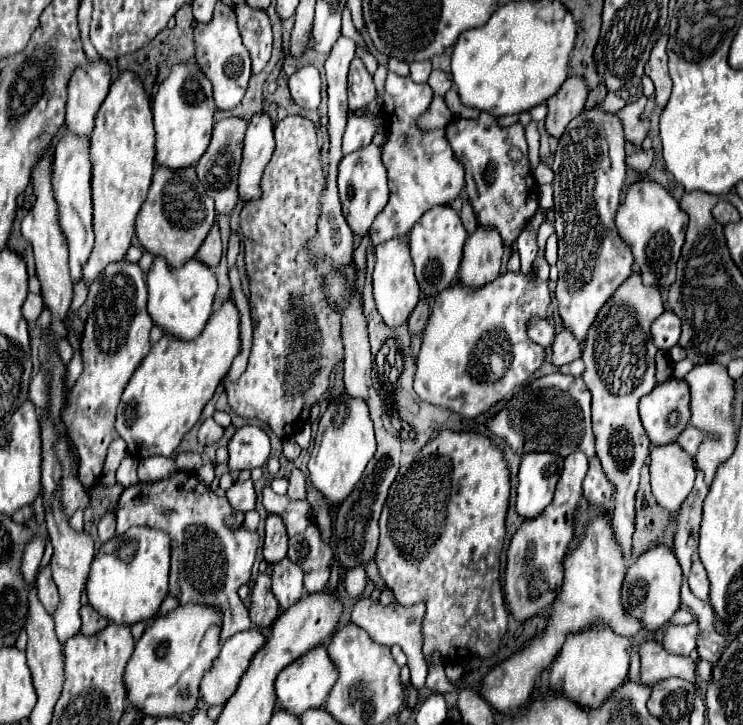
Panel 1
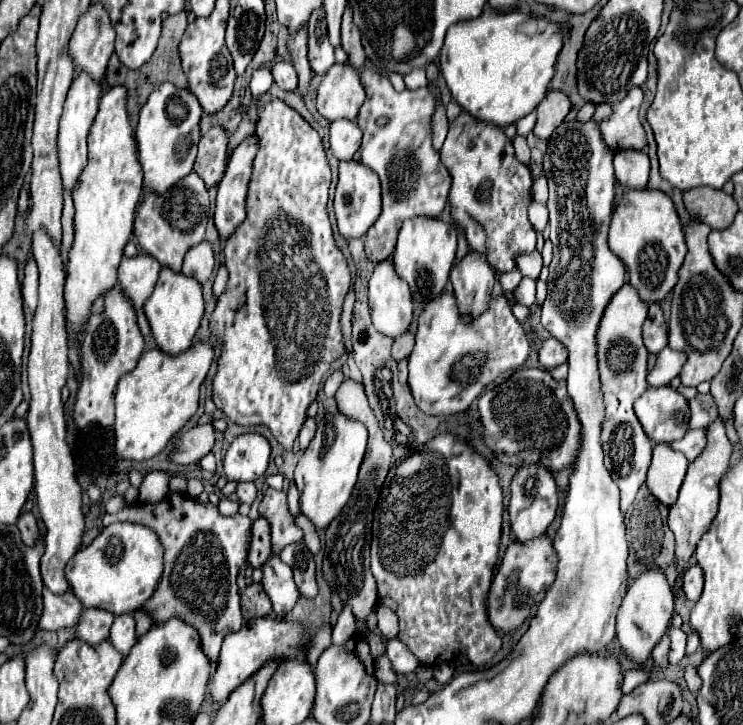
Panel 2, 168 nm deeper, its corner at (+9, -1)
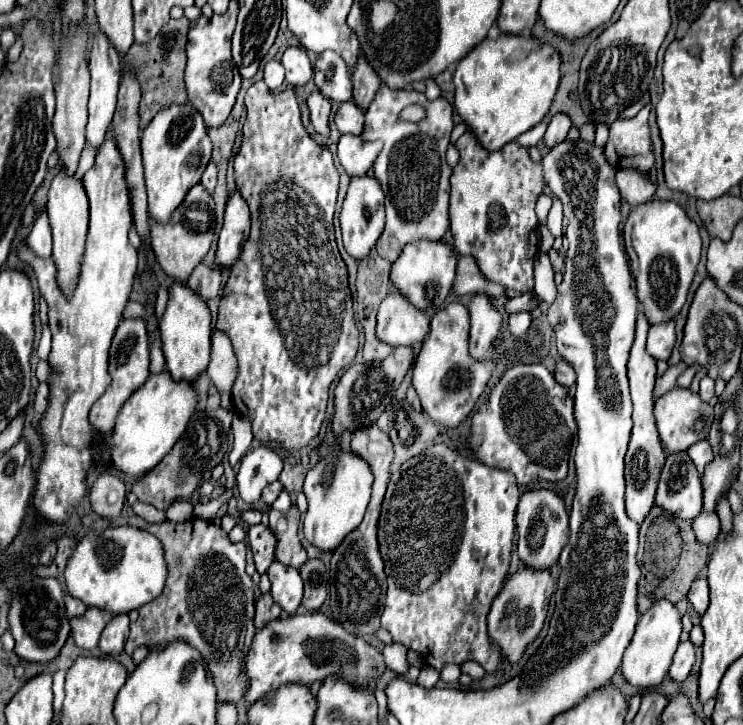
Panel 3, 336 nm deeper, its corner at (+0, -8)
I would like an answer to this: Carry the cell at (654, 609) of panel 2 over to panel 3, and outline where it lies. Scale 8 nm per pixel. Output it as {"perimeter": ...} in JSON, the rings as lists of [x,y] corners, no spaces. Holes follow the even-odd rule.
{"perimeter":[[[665,598],[653,602],[653,606],[639,618],[635,636],[625,650],[623,664],[621,664],[625,680],[637,688],[657,686],[665,678],[665,674],[671,666],[673,654],[679,644],[679,636],[681,636],[681,614],[679,614],[677,606]]]}

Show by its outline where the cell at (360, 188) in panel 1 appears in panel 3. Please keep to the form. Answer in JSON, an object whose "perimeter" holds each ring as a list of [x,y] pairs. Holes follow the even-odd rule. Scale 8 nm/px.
{"perimeter":[[[373,176],[351,178],[347,196],[343,200],[343,210],[341,210],[341,230],[343,230],[345,250],[353,258],[361,260],[377,244],[383,232],[383,226],[385,226],[385,196],[383,196],[379,180],[375,180]]]}

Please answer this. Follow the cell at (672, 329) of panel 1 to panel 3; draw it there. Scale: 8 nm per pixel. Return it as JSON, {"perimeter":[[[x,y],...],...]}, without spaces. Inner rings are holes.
{"perimeter":[[[673,320],[651,324],[649,336],[647,336],[647,352],[655,360],[669,360],[671,350],[675,346],[675,324]]]}

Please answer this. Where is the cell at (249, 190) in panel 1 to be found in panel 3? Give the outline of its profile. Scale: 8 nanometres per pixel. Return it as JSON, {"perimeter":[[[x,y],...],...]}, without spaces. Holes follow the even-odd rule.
{"perimeter":[[[235,190],[227,202],[225,208],[225,220],[219,234],[219,246],[215,254],[215,262],[225,266],[233,266],[233,262],[239,258],[239,248],[243,248],[247,236],[249,236],[249,208],[243,196]]]}

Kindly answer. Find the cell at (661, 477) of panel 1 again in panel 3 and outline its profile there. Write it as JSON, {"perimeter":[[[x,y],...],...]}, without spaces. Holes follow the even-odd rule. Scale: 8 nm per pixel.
{"perimeter":[[[687,452],[669,454],[661,472],[655,502],[683,520],[693,520],[701,512],[701,496],[699,472]]]}

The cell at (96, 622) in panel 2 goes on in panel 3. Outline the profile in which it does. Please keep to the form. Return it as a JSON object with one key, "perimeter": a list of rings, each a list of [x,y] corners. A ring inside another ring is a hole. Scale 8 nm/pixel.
{"perimeter":[[[127,614],[115,616],[111,622],[107,622],[107,626],[101,632],[99,652],[105,654],[105,656],[121,654],[123,646],[125,646],[125,640],[127,640],[127,632],[129,632],[129,618],[127,618]]]}

